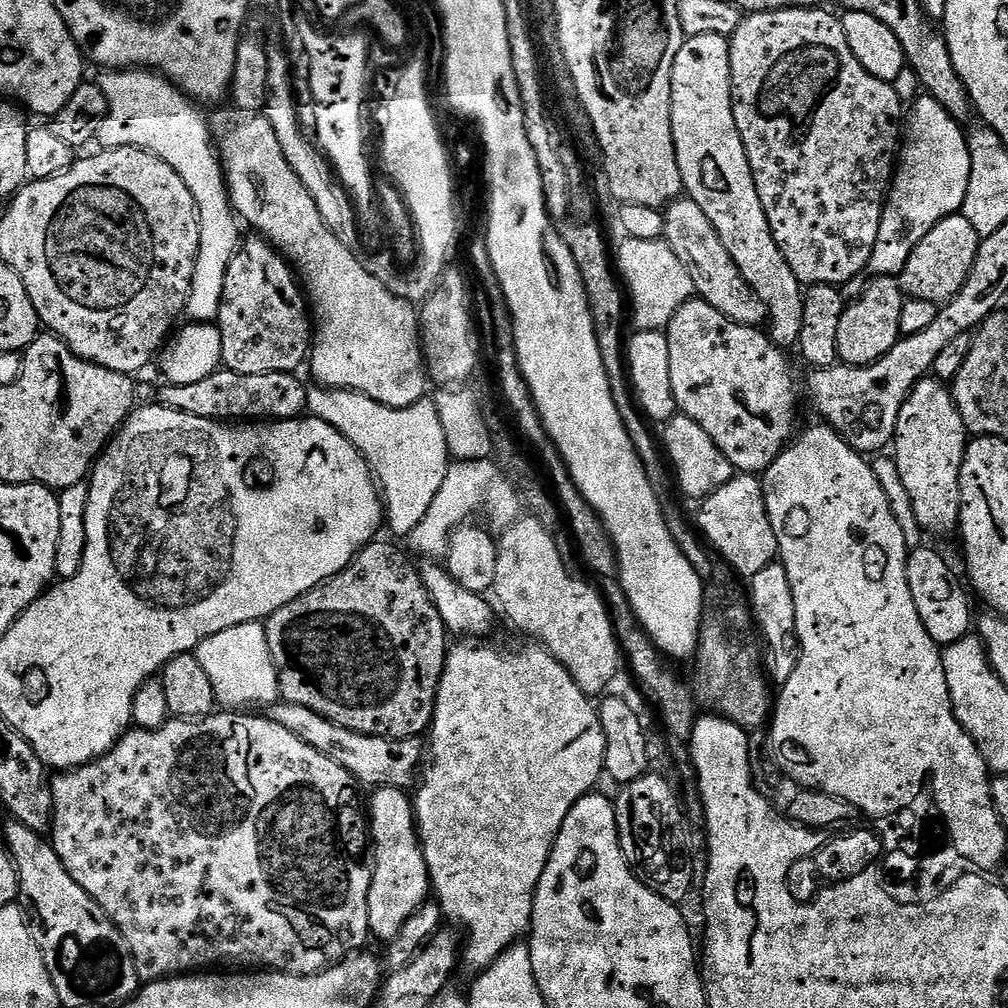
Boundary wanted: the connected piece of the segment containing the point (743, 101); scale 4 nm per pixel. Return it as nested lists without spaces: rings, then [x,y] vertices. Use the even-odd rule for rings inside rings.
[[[819,7],[780,8],[777,12],[754,12],[741,19],[740,25],[732,31],[728,41],[734,122],[742,138],[746,158],[750,162],[754,186],[758,190],[766,222],[770,222],[770,230],[774,234],[774,242],[778,242],[782,258],[790,262],[790,270],[794,270],[794,278],[798,278],[802,286],[814,284],[843,286],[857,279],[861,275],[860,271],[863,273],[867,269],[878,238],[884,201],[888,198],[888,189],[894,179],[894,165],[897,163],[898,149],[902,144],[902,121],[906,116],[905,105],[898,98],[891,83],[874,78],[874,74],[867,72],[862,62],[854,58],[854,50],[850,50],[850,42],[846,42],[846,34],[842,30],[840,20],[824,11],[823,7]]]

